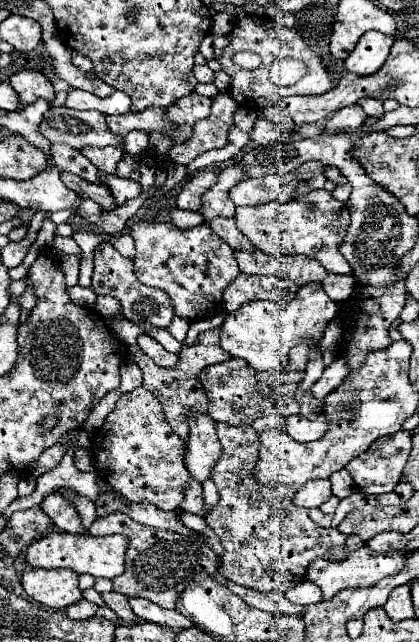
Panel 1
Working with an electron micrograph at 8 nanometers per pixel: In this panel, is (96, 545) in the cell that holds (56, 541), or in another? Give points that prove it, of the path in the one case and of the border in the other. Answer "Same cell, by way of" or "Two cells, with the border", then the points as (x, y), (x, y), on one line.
Same cell, by way of (85, 551)

